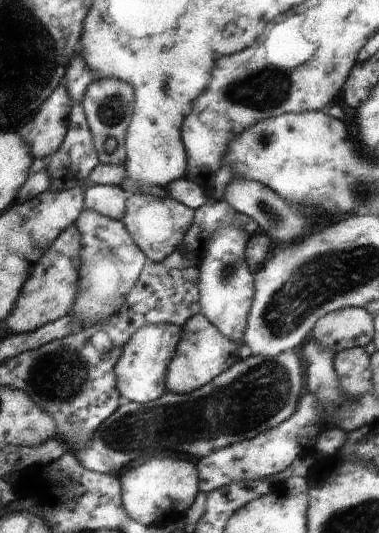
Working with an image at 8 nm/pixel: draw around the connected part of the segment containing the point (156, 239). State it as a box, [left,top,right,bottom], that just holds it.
[125,192,196,263]

